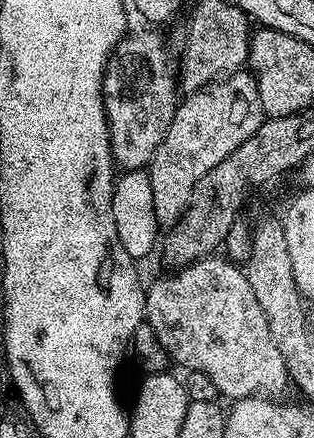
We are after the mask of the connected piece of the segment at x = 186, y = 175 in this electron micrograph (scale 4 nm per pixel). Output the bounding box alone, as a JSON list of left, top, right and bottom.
[147,69,266,229]

